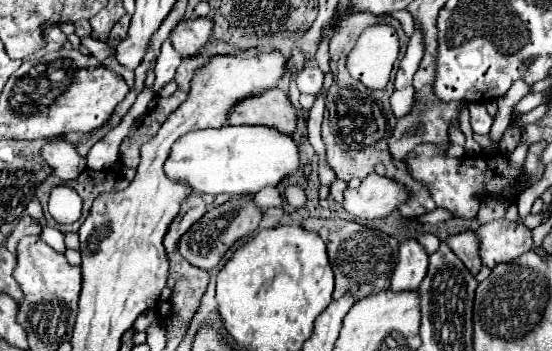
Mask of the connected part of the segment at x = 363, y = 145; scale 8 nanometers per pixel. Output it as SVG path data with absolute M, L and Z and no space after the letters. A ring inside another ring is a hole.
M399 61L394 64L390 81L381 91L369 91L363 83L357 83L347 69L341 69L339 73L333 73L333 85L325 97L325 115L323 115L323 143L327 147L327 159L333 171L339 179L349 181L353 177L365 179L369 173L379 173L391 179L397 179L401 185L405 185L409 191L413 191L413 197L399 207L399 213L405 218L421 216L437 205L433 203L433 197L429 195L429 189L423 187L423 183L417 183L409 175L409 167L405 167L405 161L393 159L389 155L387 139L397 125L397 117L393 115L393 109L389 105L389 97L393 93L395 73L399 69Z

